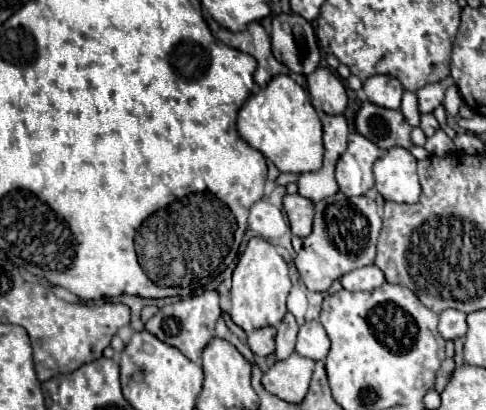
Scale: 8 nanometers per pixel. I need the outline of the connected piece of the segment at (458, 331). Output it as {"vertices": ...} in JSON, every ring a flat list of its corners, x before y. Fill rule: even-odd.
{"vertices":[[445,310,439,314,439,332,445,340,457,340,467,334,467,314,459,310]]}

